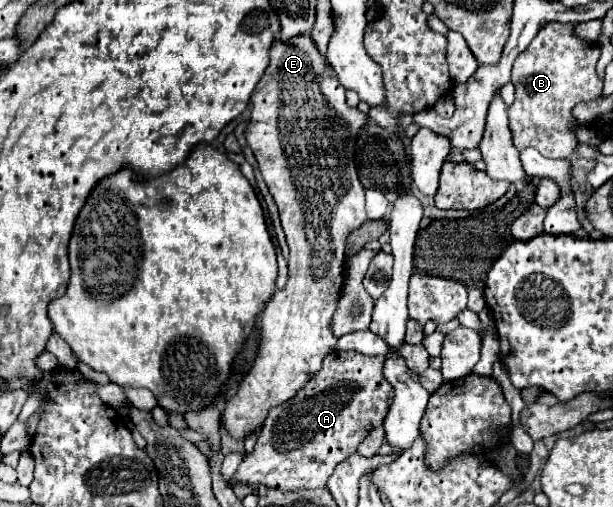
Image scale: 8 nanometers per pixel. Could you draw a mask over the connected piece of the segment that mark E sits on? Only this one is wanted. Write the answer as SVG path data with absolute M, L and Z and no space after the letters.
M298 34L290 42L272 42L270 64L252 92L252 116L244 136L280 212L282 228L290 246L290 278L286 288L274 292L266 304L260 318L258 356L244 376L236 396L226 400L226 408L220 416L220 422L232 438L246 438L254 430L262 428L268 410L290 400L320 370L324 356L336 350L336 336L332 334L330 324L346 278L346 238L368 220L364 208L364 186L358 180L356 164L348 160L348 154L350 146L354 146L354 136L358 136L368 122L368 114L346 104L346 88L336 80L332 66L318 52L310 34Z

